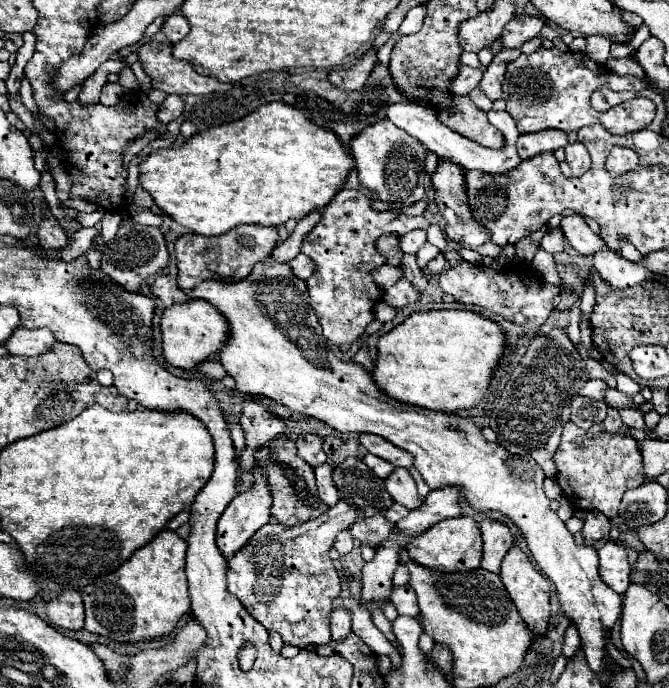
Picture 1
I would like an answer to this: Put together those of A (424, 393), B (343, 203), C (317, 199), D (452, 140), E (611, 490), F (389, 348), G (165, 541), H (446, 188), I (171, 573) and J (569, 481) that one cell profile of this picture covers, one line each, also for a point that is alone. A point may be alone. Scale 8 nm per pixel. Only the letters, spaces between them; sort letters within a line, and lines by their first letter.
A F
B
C
D
E J
G I
H

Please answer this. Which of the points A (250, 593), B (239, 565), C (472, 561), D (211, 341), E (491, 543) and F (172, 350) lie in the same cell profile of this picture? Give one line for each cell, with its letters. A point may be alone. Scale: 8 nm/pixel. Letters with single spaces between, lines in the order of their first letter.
A B
C
D F
E

